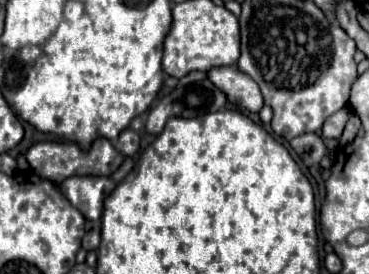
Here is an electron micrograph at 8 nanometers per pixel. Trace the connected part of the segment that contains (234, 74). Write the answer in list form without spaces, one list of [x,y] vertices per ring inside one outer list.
[[[235,65],[233,67],[215,67],[209,73],[209,81],[227,95],[229,103],[249,113],[259,113],[263,107],[263,95],[259,85],[251,81],[245,73],[241,73]]]

